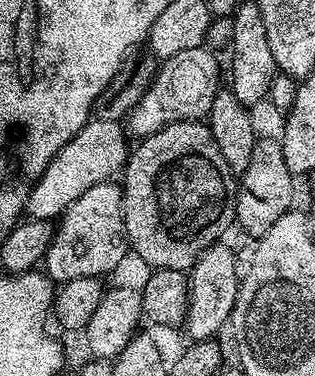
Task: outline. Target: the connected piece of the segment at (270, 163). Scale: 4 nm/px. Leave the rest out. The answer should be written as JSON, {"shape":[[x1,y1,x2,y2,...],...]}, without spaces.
{"shape":[[277,137,262,138,255,141,252,148,252,161,236,182,236,197,234,213,237,225,242,225,246,234,261,236,280,220,295,205,294,202,295,175,291,174,288,164,284,164,284,148]]}

